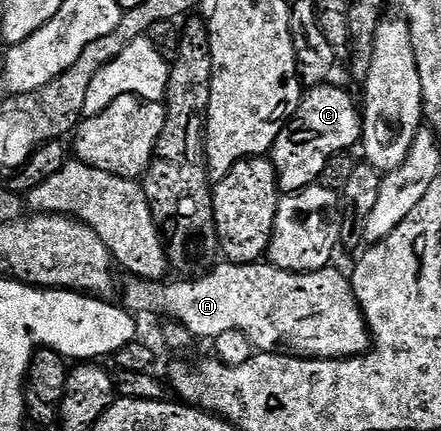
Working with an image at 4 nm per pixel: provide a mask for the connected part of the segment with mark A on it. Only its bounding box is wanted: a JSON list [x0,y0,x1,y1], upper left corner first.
[120,260,372,358]

